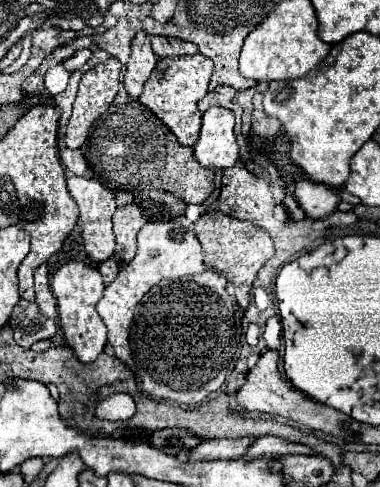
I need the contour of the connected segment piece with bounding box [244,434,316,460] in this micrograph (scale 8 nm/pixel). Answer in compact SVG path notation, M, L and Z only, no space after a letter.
M264 436L258 438L254 446L248 448L244 458L260 458L260 456L288 456L288 454L316 454L312 448L304 446L304 444L296 444L296 442L288 442L280 436Z

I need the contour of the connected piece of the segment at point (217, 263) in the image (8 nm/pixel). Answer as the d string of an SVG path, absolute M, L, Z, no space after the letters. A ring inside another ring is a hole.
M222 212L202 214L194 224L194 232L204 248L204 264L230 274L230 280L236 286L236 302L240 304L240 308L246 310L248 302L250 302L252 282L254 282L258 270L274 256L274 244L272 244L270 234L266 230L254 226L252 222L238 220L238 218L226 216Z

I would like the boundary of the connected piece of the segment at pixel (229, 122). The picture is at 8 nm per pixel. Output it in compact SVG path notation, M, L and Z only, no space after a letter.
M208 108L202 116L200 138L194 146L198 162L206 168L230 168L238 160L234 114L228 108Z

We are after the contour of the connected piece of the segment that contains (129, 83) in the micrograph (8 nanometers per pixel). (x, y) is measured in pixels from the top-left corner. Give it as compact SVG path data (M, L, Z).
M138 32L132 38L132 54L130 54L130 60L126 66L126 74L124 74L124 88L132 100L136 100L140 96L142 86L148 80L150 72L154 70L156 62L158 62L158 58L152 52L150 36L146 32Z

